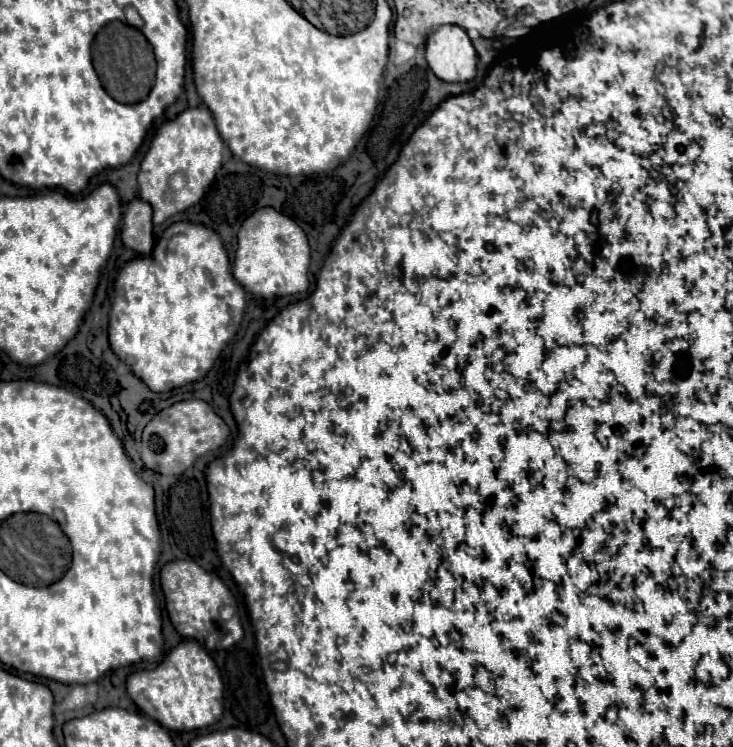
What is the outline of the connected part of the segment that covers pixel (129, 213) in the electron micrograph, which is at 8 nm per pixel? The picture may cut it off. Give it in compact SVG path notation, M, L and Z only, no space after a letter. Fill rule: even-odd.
M134 199L124 211L122 221L122 241L128 249L140 255L150 255L154 247L152 239L152 207L146 201Z

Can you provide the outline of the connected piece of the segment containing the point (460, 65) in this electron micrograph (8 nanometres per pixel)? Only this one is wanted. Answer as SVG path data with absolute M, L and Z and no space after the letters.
M444 25L426 41L426 61L446 83L466 83L476 77L476 49L464 29Z

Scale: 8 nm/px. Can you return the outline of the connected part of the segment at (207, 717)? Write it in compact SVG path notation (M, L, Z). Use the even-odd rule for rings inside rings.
M192 639L176 645L154 671L140 671L130 675L126 689L146 717L158 721L170 731L202 729L214 725L222 717L224 685L220 681L220 673L206 649Z

